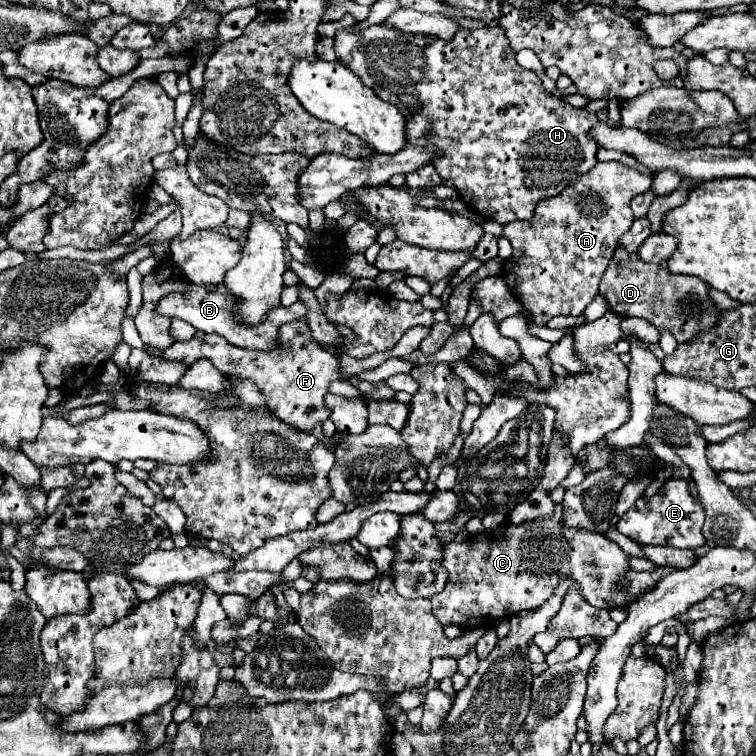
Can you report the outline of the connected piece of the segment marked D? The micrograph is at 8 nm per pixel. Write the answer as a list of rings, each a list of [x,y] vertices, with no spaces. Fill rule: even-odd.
[[[617,248],[607,272],[603,274],[599,294],[607,300],[611,312],[627,318],[639,316],[649,320],[659,332],[669,330],[679,344],[693,340],[701,332],[711,332],[721,320],[721,310],[709,296],[709,288],[695,276],[671,274],[667,268],[643,264],[637,254]]]

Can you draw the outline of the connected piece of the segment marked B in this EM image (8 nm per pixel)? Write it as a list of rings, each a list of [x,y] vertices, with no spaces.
[[[187,282],[185,294],[171,292],[165,298],[161,298],[159,304],[155,306],[155,312],[161,314],[161,316],[181,318],[181,320],[189,322],[191,326],[195,326],[199,332],[219,334],[227,342],[231,342],[235,346],[241,346],[241,348],[251,348],[251,350],[271,350],[271,348],[275,348],[275,344],[277,344],[277,340],[275,340],[277,338],[277,328],[281,324],[285,324],[285,322],[299,320],[299,318],[307,316],[307,308],[305,308],[305,304],[301,300],[295,302],[293,306],[289,306],[289,308],[285,308],[285,306],[271,308],[265,314],[265,320],[259,322],[257,326],[247,326],[243,322],[237,322],[237,318],[235,318],[237,310],[239,310],[239,300],[233,294],[229,294],[225,284],[215,286],[215,290],[207,290],[207,286],[193,284],[193,282]]]

